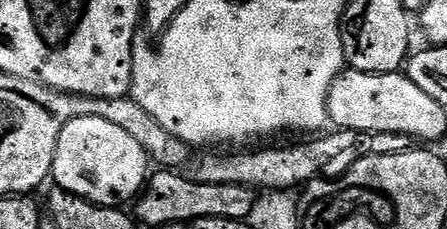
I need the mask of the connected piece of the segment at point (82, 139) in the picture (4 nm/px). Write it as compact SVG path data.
M79 117L63 125L63 133L59 133L59 145L55 149L55 161L53 162L52 182L72 195L83 197L92 203L98 203L104 207L121 207L125 202L136 200L140 196L147 180L150 178L151 157L131 137L131 133L119 129L119 125L111 125L111 121L103 121L103 117Z

